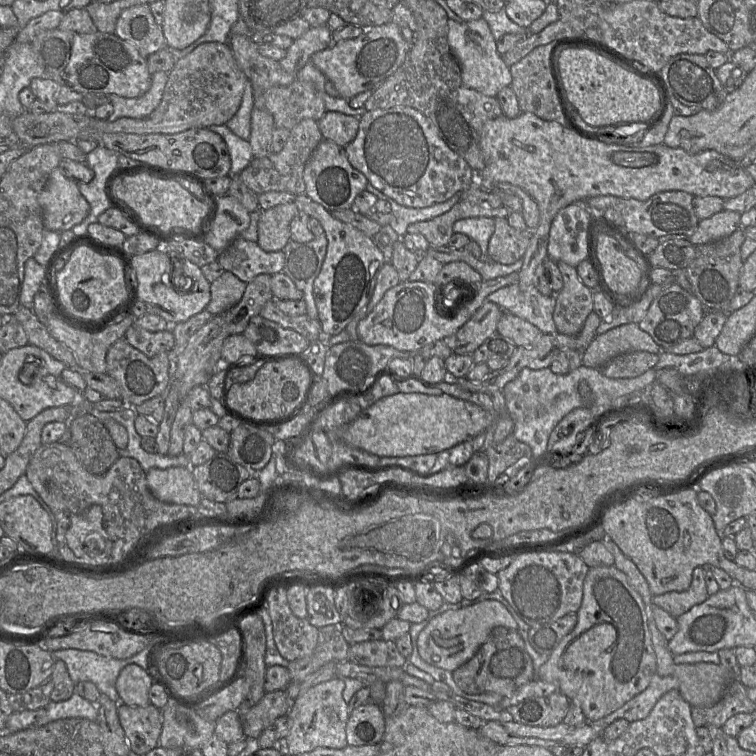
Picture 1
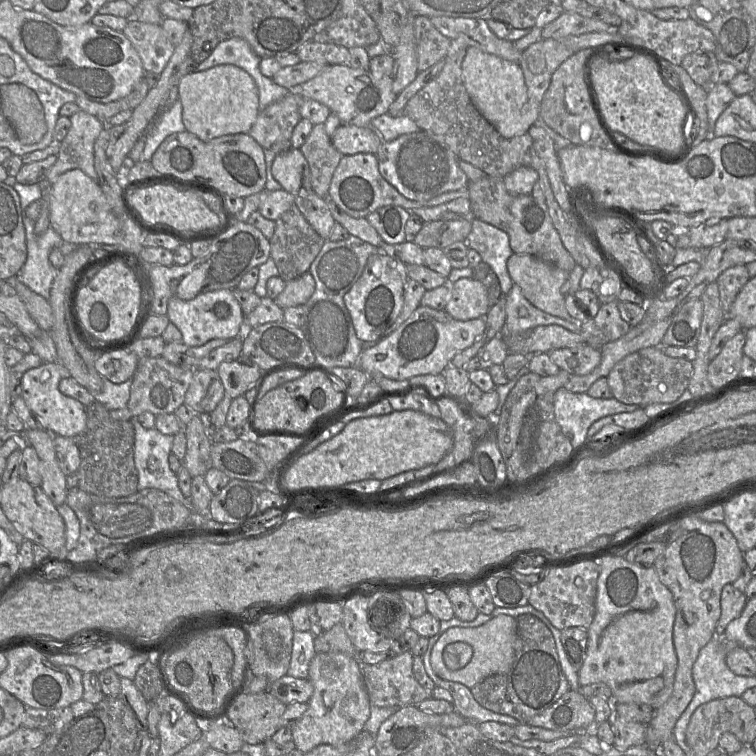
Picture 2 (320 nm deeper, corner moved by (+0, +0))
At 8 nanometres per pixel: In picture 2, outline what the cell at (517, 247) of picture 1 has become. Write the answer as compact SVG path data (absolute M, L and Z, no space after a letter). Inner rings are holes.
M489 175L470 181L468 191L472 215L505 231L514 253L533 255L567 272L575 267L576 262L553 226L545 202L538 202L531 195L512 195L506 190L503 178Z

